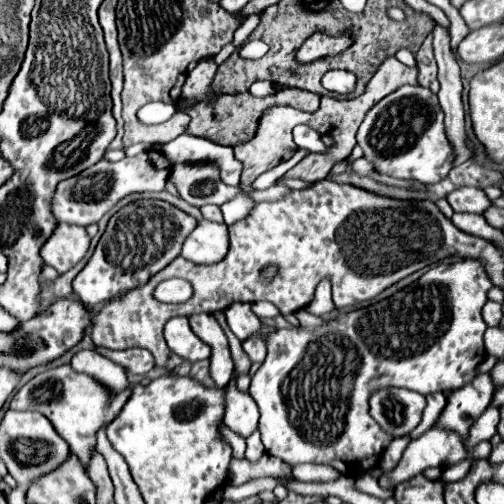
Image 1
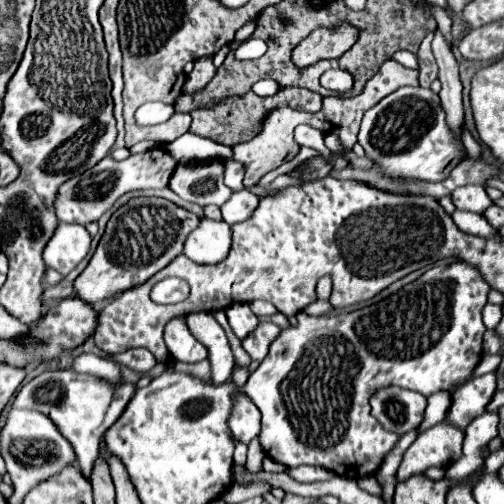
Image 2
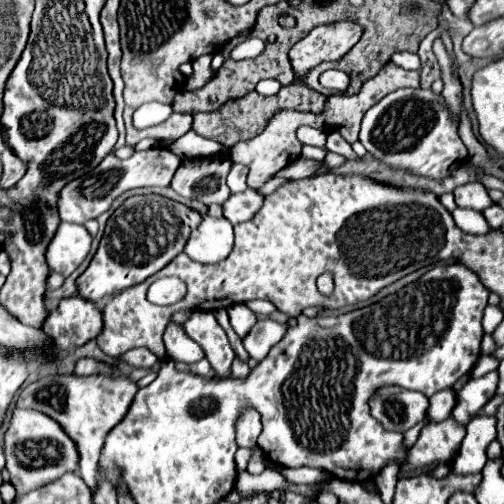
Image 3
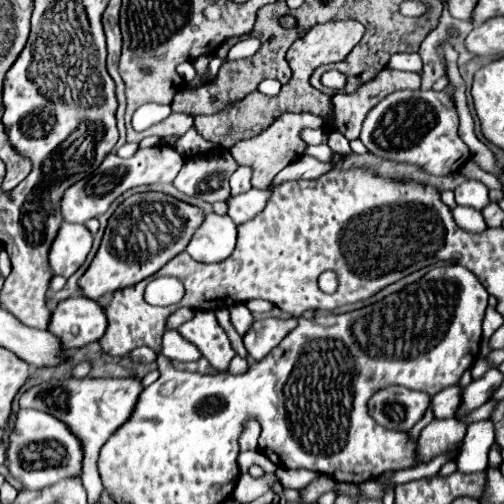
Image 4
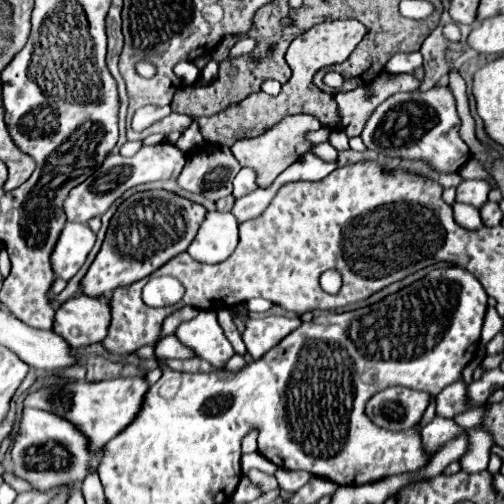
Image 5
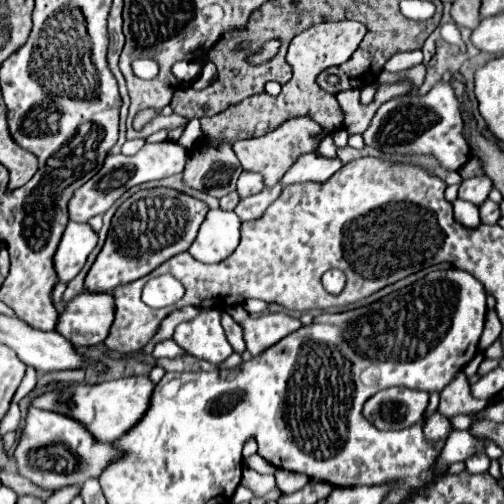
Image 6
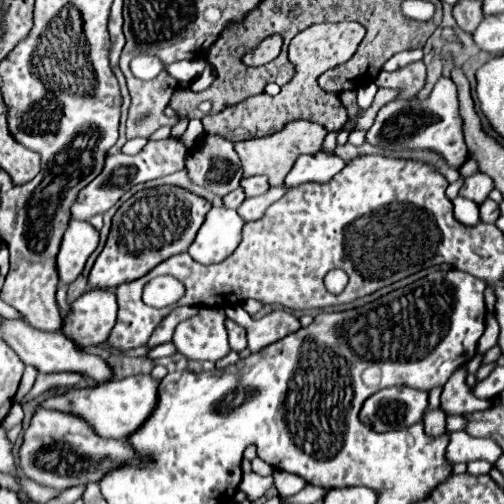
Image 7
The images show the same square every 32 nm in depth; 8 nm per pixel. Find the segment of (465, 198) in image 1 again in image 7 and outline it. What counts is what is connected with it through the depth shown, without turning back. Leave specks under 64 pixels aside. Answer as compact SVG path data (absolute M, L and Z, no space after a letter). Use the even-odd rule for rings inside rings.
M478 172L478 174L474 174L474 176L464 180L464 186L460 188L460 196L468 198L468 200L472 200L476 204L482 204L488 198L492 188L494 188L492 178L482 174L482 172Z

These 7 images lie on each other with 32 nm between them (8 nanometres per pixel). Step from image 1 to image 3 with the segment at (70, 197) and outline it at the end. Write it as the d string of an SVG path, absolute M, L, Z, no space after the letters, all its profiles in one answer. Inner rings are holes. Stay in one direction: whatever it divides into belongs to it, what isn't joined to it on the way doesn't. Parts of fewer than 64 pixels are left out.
M154 146L144 152L134 152L128 160L118 160L114 154L108 154L92 172L68 182L60 190L58 198L58 214L62 222L84 224L88 220L104 214L112 202L132 188L152 188L152 186L168 186L174 172L180 166L180 158L176 158L166 146Z

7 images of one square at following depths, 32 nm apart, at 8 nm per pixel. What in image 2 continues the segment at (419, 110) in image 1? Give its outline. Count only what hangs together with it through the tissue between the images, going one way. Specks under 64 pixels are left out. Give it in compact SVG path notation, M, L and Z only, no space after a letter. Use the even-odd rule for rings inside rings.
M404 86L372 106L362 120L358 144L366 156L394 178L414 178L424 182L440 182L460 162L462 148L450 134L438 94L430 88Z

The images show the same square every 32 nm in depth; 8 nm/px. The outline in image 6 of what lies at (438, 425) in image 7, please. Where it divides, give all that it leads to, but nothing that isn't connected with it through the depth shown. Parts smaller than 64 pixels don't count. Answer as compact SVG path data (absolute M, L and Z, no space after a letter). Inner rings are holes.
M434 414L432 418L428 418L426 420L426 424L424 424L424 438L428 440L428 442L436 442L436 440L448 440L448 436L454 432L454 428L452 428L452 422L448 420L448 418L444 418L442 414Z

